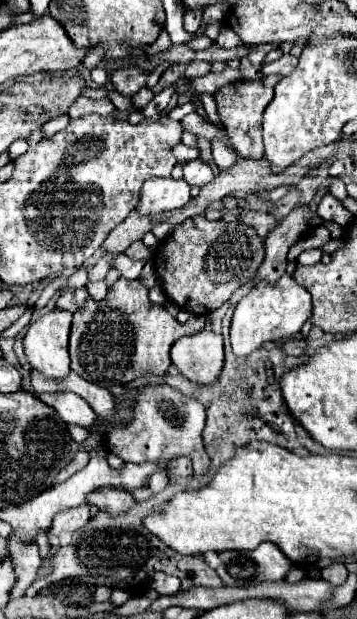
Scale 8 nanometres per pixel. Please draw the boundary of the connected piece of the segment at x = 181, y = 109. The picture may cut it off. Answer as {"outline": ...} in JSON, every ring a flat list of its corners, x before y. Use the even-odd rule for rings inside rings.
{"outline":[[188,102,186,104,176,106,172,109,167,116,171,119,181,121,186,115,195,111,195,107,192,102]]}

